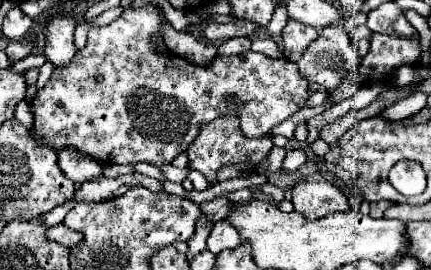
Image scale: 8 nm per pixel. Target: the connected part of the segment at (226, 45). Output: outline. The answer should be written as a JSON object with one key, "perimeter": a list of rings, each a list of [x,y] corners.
{"perimeter":[[[229,38],[219,46],[219,54],[241,54],[251,48],[249,38]]]}

